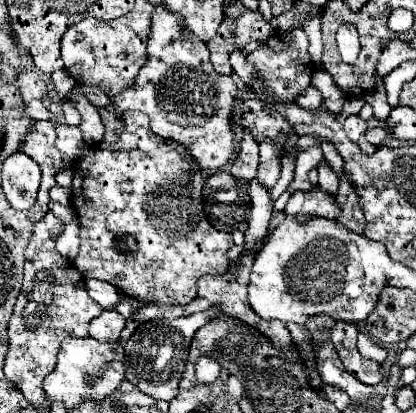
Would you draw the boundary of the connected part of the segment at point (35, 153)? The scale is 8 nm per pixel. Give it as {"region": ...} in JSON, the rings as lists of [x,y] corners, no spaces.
{"region":[[[32,121],[28,137],[24,139],[24,153],[34,159],[42,169],[42,185],[38,193],[38,203],[48,209],[48,189],[56,185],[54,175],[64,169],[64,157],[54,147],[56,131],[48,121]]]}

